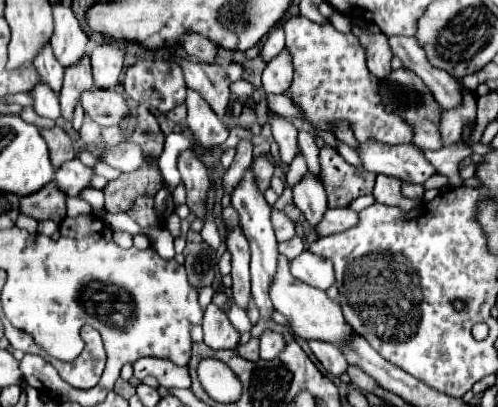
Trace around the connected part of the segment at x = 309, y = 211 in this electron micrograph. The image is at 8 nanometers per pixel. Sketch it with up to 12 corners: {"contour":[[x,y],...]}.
{"contour":[[306,174],[292,188],[294,204],[314,226],[328,210],[322,182]]}

